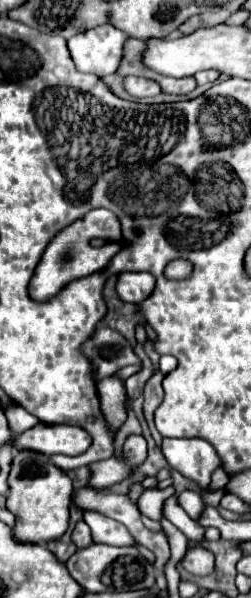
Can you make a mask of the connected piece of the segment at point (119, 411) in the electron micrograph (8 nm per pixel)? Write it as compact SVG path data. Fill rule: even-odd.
M109 376L97 382L97 390L101 396L101 406L103 412L107 416L109 428L117 430L121 428L121 424L127 418L127 410L125 410L125 384L119 376Z

